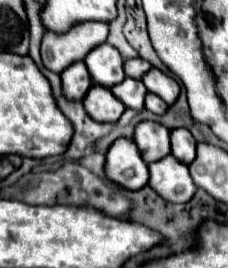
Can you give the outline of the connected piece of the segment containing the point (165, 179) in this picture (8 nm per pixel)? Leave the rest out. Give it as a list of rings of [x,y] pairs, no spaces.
[[[171,154],[149,164],[149,186],[167,202],[189,202],[197,190],[187,166]]]

